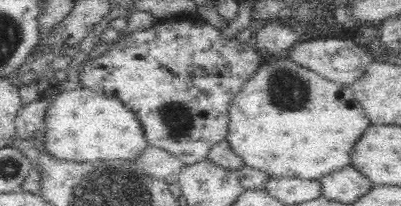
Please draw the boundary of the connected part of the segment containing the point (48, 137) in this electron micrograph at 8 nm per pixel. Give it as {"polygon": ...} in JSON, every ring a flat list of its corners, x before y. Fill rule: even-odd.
{"polygon":[[65,82,46,90,52,105,44,120,41,135,53,158,63,162,92,163,95,161,133,161,150,145,141,121,120,100,106,97,93,89]]}

